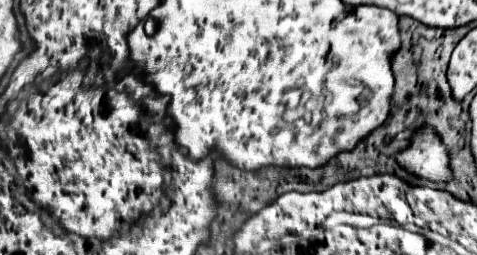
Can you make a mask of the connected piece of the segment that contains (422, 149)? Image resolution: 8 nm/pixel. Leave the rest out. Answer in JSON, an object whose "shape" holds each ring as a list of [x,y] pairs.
{"shape":[[[420,128],[410,140],[412,144],[396,156],[400,166],[432,182],[446,182],[452,178],[446,150],[432,128]]]}

